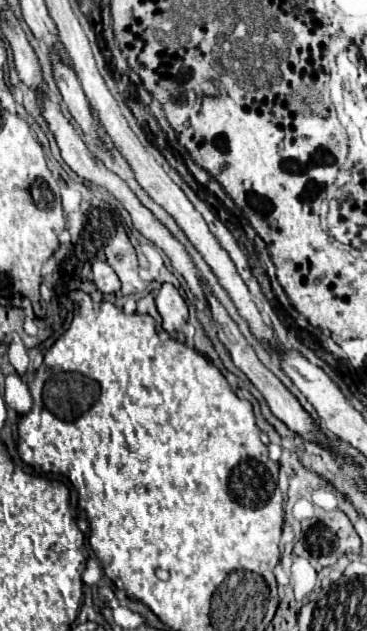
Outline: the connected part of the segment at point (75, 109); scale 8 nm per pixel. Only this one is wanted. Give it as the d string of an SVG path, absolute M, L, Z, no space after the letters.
M51 59L51 63L53 63L53 77L59 85L59 91L63 95L63 101L67 103L69 113L73 115L73 119L79 123L79 127L87 137L101 143L101 135L97 133L97 123L91 115L91 107L77 81L75 71L71 67L63 67L63 63L55 63L55 59Z

